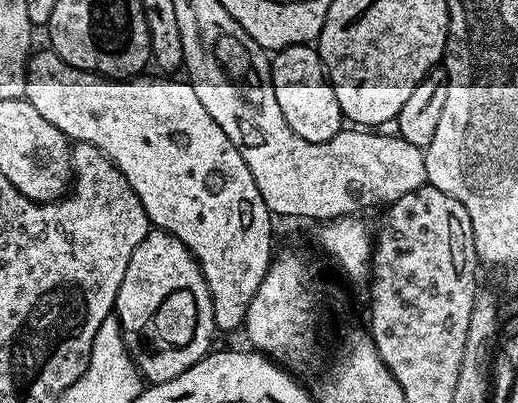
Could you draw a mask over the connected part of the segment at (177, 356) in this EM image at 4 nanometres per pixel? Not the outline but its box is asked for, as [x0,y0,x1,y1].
[114,228,216,383]

